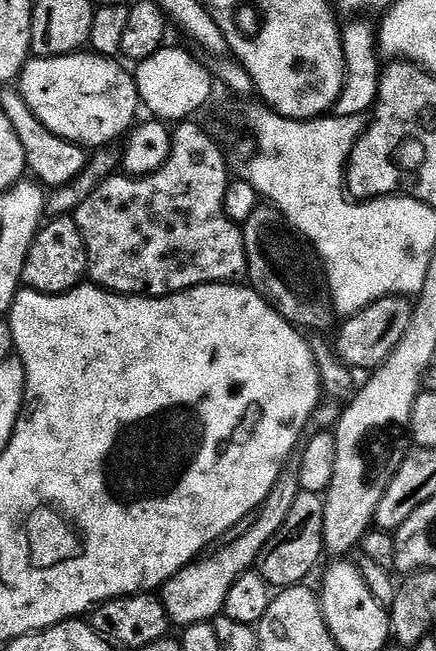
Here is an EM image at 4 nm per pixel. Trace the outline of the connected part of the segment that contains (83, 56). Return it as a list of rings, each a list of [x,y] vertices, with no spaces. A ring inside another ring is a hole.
[[[88,50],[70,56],[32,58],[18,77],[18,91],[32,113],[54,134],[88,150],[100,148],[123,137],[137,123],[136,111],[142,108],[133,73],[116,60],[91,56]]]

